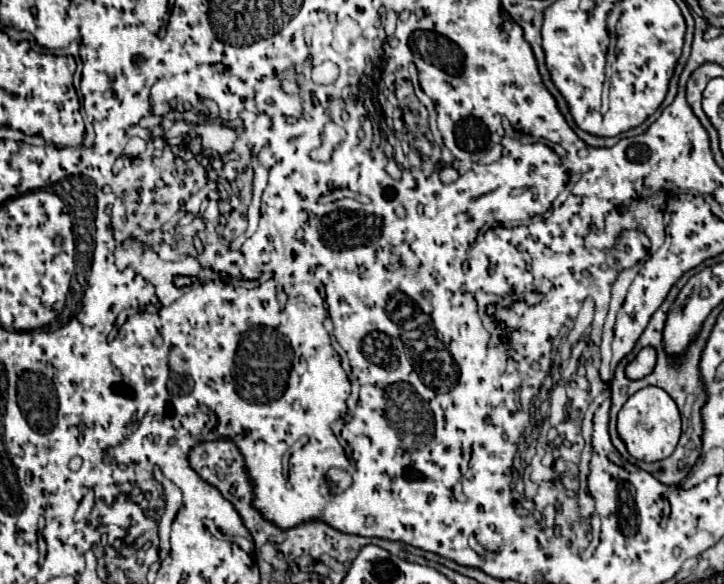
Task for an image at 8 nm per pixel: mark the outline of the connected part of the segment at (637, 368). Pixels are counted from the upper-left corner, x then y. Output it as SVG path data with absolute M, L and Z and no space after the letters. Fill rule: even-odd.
M646 346L636 354L636 358L630 364L626 364L624 372L628 380L640 380L648 376L654 370L654 366L656 366L656 350L652 346Z

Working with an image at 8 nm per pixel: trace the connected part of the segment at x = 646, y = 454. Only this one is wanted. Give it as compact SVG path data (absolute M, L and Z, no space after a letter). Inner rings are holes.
M642 388L632 394L618 414L618 434L624 440L630 456L642 462L656 462L668 458L680 438L680 416L674 400L662 388Z

